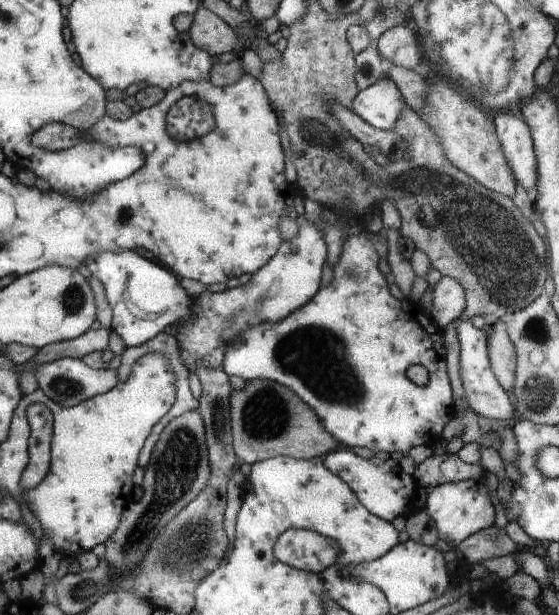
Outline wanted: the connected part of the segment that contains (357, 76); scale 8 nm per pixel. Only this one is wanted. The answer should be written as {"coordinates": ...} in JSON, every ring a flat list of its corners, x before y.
{"coordinates":[[375,43,370,45,366,51,355,54,355,62,356,71,353,74,353,83,356,83,358,91,364,91,367,87,374,85,387,73,388,65,378,55]]}

